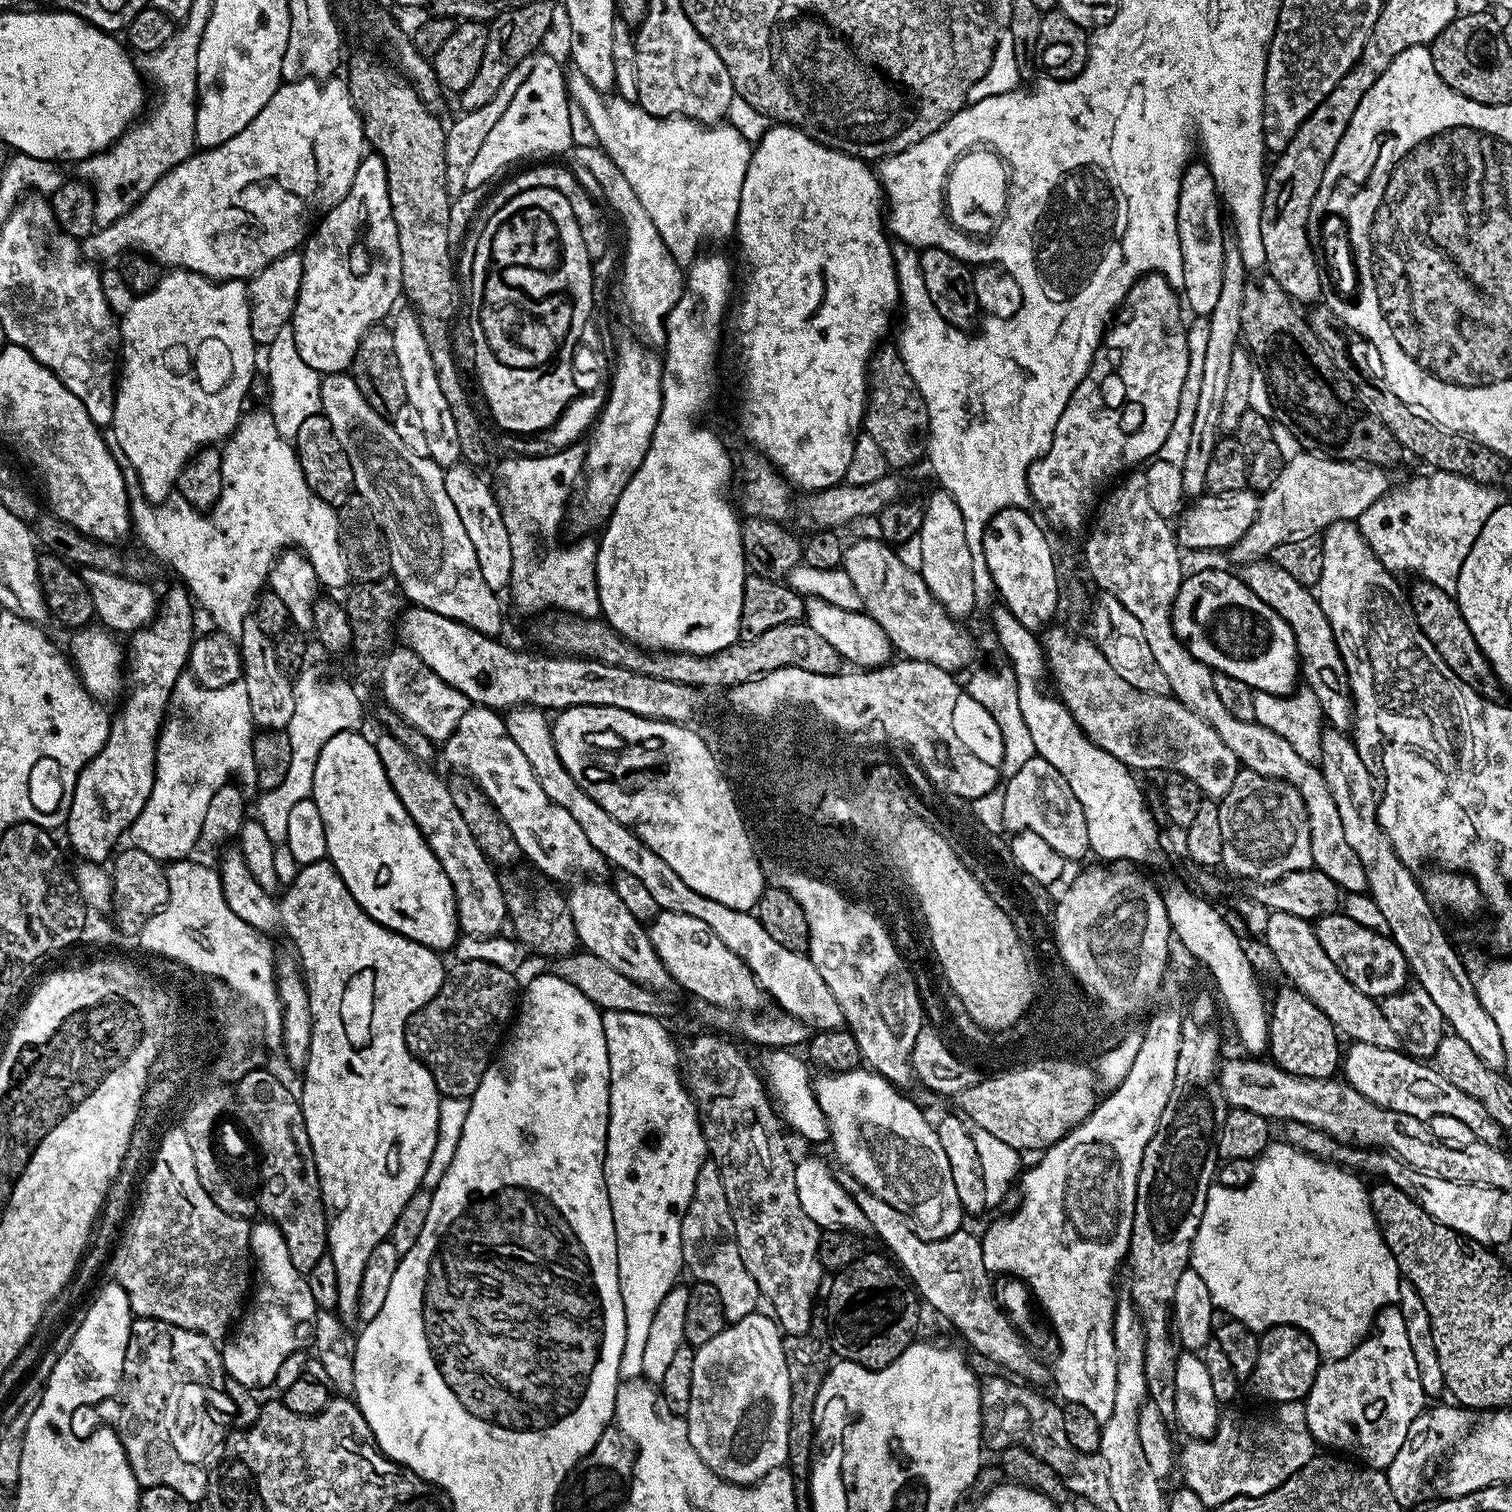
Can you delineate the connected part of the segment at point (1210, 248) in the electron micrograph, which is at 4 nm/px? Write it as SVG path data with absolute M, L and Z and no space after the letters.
M1189 163L1184 169L1180 179L1180 193L1178 194L1178 210L1176 211L1176 229L1180 239L1180 249L1182 250L1182 300L1192 311L1193 317L1208 317L1214 310L1214 305L1218 303L1218 294L1222 290L1222 266L1224 265L1224 242L1226 233L1220 225L1220 208L1222 212L1222 197L1216 190L1216 179L1212 176L1212 171L1208 169L1207 163Z

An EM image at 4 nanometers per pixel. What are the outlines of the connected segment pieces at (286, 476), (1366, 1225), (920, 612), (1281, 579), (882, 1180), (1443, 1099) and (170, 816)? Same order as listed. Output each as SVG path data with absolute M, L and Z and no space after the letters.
M262 408L262 410L256 410L254 412L247 411L241 415L239 422L236 424L235 430L223 443L221 447L223 454L222 460L222 494L219 495L218 502L205 514L201 509L196 509L190 506L190 502L186 501L186 498L182 498L180 493L174 492L170 494L164 501L158 503L152 503L146 501L142 496L137 497L131 503L131 516L133 524L133 533L137 535L139 540L144 544L145 548L156 556L160 561L168 564L180 577L189 593L193 596L193 599L208 612L212 618L213 624L219 631L225 636L229 636L232 639L238 640L242 634L242 626L244 621L251 617L253 608L255 607L255 601L260 591L265 587L267 583L269 570L272 569L272 564L276 558L284 549L294 545L297 549L300 549L305 553L307 559L311 562L311 566L315 570L317 581L324 587L324 585L330 588L345 589L351 583L351 576L349 574L349 566L345 560L344 548L341 546L340 540L340 515L339 511L333 506L322 501L316 494L312 492L312 487L306 482L304 475L302 474L300 460L296 456L295 447L291 444L291 441L284 439L280 436L274 418L272 418L269 409Z
M1287 1142L1269 1143L1255 1161L1256 1169L1251 1182L1244 1188L1227 1188L1213 1183L1206 1194L1206 1206L1202 1214L1202 1222L1192 1240L1192 1255L1190 1266L1206 1282L1206 1290L1210 1290L1213 1305L1219 1311L1238 1318L1238 1322L1246 1325L1251 1332L1262 1333L1276 1324L1289 1324L1301 1328L1314 1342L1325 1361L1342 1360L1358 1347L1361 1340L1372 1331L1377 1312L1389 1302L1395 1301L1400 1294L1402 1277L1400 1267L1394 1262L1386 1242L1376 1225L1374 1214L1370 1210L1368 1188L1359 1180L1361 1177L1355 1171L1349 1170L1335 1162L1311 1156L1301 1148L1296 1148Z
M875 539L856 540L853 544L849 543L844 550L842 568L850 576L852 582L854 582L854 588L861 595L863 611L872 616L874 622L878 622L878 626L882 626L882 630L886 630L893 649L901 657L930 662L947 672L959 673L959 668L966 667L976 656L976 644L972 641L971 634L960 625L963 623L959 619L953 618L937 602L934 594L930 594L930 590L926 586L926 582L921 578L919 571L906 566L906 562L902 562L902 558L899 557L897 549L893 545L883 539Z
M1271 558L1249 560L1239 569L1238 575L1244 585L1274 614L1278 614L1294 630L1296 655L1302 665L1303 683L1314 690L1314 698L1318 698L1318 706L1324 712L1327 723L1339 732L1348 732L1354 724L1354 705L1352 703L1352 687L1346 666L1342 662L1342 654L1338 650L1338 642L1334 632L1330 630L1330 622L1326 614L1322 614L1322 606L1317 593L1298 578L1290 578L1282 566L1278 566Z
M864 1066L852 1072L817 1075L814 1087L818 1106L828 1120L830 1145L851 1179L882 1198L882 1202L890 1202L894 1210L907 1214L916 1233L924 1240L950 1238L950 1234L961 1231L963 1224L960 1223L966 1219L966 1213L950 1174L950 1161L942 1150L942 1142L938 1142L933 1121L924 1117L923 1110L910 1097L903 1096L900 1093L903 1091L886 1077Z
M1356 1041L1348 1047L1342 1058L1343 1077L1374 1105L1409 1114L1427 1122L1440 1116L1450 1118L1458 1121L1461 1127L1470 1128L1480 1141L1495 1147L1502 1144L1504 1129L1489 1116L1486 1108L1476 1098L1449 1082L1433 1065L1409 1056L1401 1049L1378 1047Z
M189 671L181 672L175 688L172 691L172 700L180 700L186 710L192 710L192 718L200 732L189 732L178 724L167 723L157 737L156 770L154 786L151 788L150 798L147 799L142 813L132 823L128 831L129 843L150 854L161 863L173 860L182 860L189 857L191 850L199 845L203 819L206 818L207 807L218 790L233 779L232 772L241 772L249 786L256 783L256 763L252 753L252 738L254 725L250 712L250 698L246 695L246 686L243 679L236 680L230 686L222 686L218 690L206 690L204 700L198 700L198 685L191 678Z

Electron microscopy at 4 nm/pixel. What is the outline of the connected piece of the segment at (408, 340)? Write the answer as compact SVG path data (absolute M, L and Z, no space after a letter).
M397 311L396 321L390 324L394 338L394 354L398 354L398 370L402 370L402 382L408 395L406 403L414 406L414 410L418 410L426 433L428 457L447 470L462 460L458 426L454 426L454 414L450 414L450 406L446 406L442 386L438 386L438 374L434 374L434 358L430 358L430 346L426 346L426 334L422 334L420 320L416 317L415 311L407 311Z

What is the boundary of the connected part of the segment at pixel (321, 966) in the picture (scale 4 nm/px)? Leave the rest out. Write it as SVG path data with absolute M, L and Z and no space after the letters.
M225 847L220 854L221 864L218 864L218 875L222 894L226 898L226 906L230 906L230 910L234 910L234 914L238 914L238 918L242 918L242 922L246 922L261 934L269 934L268 932L280 927L288 935L289 942L296 947L294 955L300 961L300 970L306 977L310 1014L312 1015L312 1033L310 1034L308 1060L302 1069L304 1085L298 1088L298 1103L302 1110L306 1134L310 1138L310 1146L316 1163L316 1177L320 1183L320 1194L324 1201L324 1210L328 1221L326 1252L334 1262L334 1270L338 1270L338 1302L335 1311L343 1321L355 1321L357 1319L356 1311L358 1310L358 1290L362 1290L362 1270L366 1268L366 1261L374 1251L374 1246L378 1246L378 1242L391 1237L392 1227L399 1216L399 1212L406 1206L406 1202L409 1202L411 1196L422 1188L424 1175L432 1161L436 1143L440 1141L440 1102L442 1097L439 1090L436 1089L436 1083L430 1074L430 1070L426 1070L422 1061L416 1059L408 1048L408 1043L404 1040L404 1027L408 1025L412 1013L422 1006L426 1006L426 1002L430 1002L430 998L434 998L434 994L438 994L438 990L444 984L446 964L440 961L441 953L437 949L422 946L418 942L414 942L397 932L392 932L389 928L383 928L381 924L371 920L362 910L362 906L358 906L358 902L350 894L346 882L342 882L338 870L332 865L332 861L327 858L313 864L303 865L294 878L294 882L283 889L284 897L281 898L279 904L273 893L267 892L265 888L258 886L258 882L254 882L239 847Z

